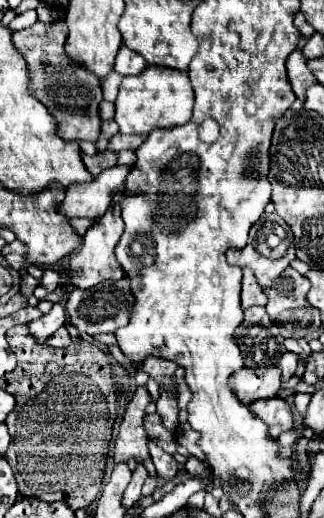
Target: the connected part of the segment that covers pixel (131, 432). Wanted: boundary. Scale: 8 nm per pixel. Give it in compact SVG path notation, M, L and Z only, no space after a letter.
M137 387L133 399L127 405L125 417L121 421L119 427L119 435L115 441L115 449L113 449L113 459L115 463L123 463L129 459L135 459L137 463L143 463L149 471L149 477L155 477L155 467L151 463L149 451L147 451L147 435L143 429L143 417L145 417L145 407L151 401L149 393L145 387Z

